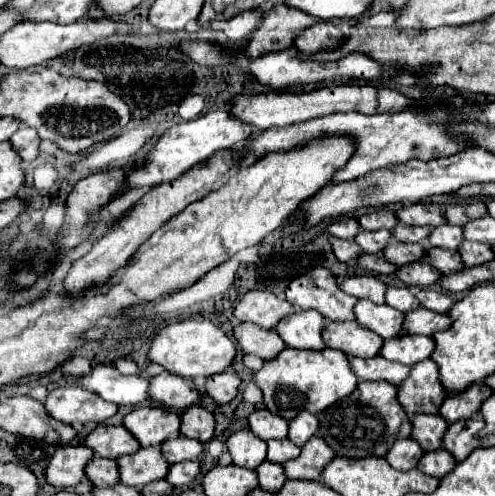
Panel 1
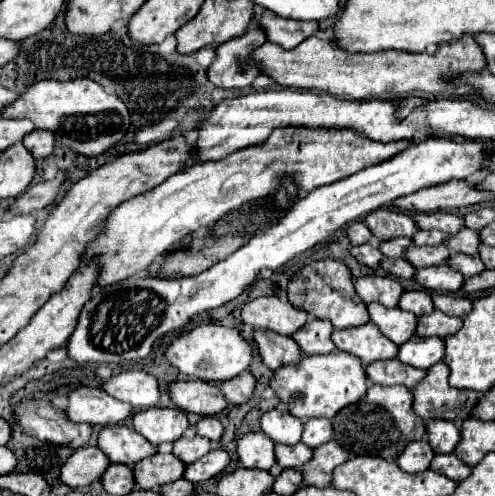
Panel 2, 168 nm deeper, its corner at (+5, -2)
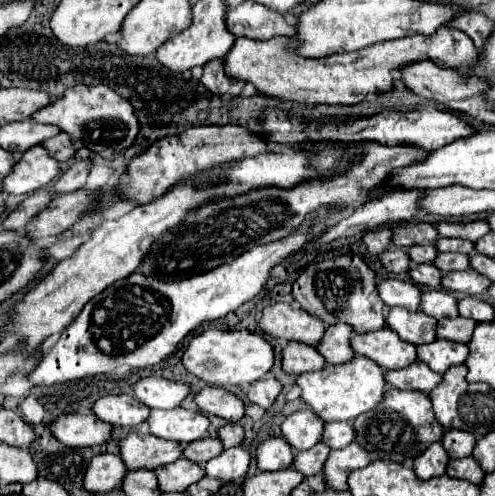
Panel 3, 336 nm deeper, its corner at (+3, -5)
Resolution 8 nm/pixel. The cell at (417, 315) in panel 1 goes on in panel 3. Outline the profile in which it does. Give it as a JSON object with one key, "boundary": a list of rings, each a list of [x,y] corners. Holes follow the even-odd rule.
{"boundary":[[[462,316],[444,318],[444,320],[438,320],[436,336],[452,340],[452,342],[468,342],[474,326],[476,326],[476,322],[470,320],[470,318],[462,318]]]}

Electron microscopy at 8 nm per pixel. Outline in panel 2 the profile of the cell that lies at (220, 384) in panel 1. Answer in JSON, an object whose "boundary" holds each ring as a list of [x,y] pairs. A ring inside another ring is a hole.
{"boundary":[[[248,371],[248,373],[242,373],[242,375],[238,375],[238,377],[222,383],[220,391],[224,393],[224,397],[232,405],[240,405],[240,403],[246,403],[246,401],[252,399],[254,387],[256,387],[256,377]]]}

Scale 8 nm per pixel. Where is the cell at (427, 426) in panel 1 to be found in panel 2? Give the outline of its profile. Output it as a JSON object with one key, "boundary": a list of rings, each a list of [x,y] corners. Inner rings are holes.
{"boundary":[[[428,421],[428,439],[436,453],[454,453],[460,443],[460,429],[452,421]]]}

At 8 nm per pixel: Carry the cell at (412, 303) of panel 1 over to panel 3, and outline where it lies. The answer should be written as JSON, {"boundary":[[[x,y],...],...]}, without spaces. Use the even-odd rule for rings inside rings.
{"boundary":[[[430,290],[430,292],[422,294],[422,298],[420,298],[420,310],[426,312],[428,316],[436,318],[436,320],[454,318],[454,316],[458,316],[456,302],[458,302],[456,296],[450,294],[450,292]]]}

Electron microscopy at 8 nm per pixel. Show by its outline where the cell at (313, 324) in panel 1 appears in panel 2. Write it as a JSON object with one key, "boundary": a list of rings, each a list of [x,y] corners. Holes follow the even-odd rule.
{"boundary":[[[314,319],[308,325],[304,325],[304,329],[300,329],[296,335],[292,335],[292,339],[296,339],[302,353],[306,355],[326,355],[336,351],[336,345],[330,339],[332,331],[334,325],[330,321]]]}

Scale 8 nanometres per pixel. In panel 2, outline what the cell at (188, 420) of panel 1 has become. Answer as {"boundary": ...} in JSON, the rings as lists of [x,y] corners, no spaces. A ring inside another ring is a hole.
{"boundary":[[[204,417],[198,425],[196,425],[196,433],[200,437],[206,437],[206,439],[212,439],[212,441],[220,441],[222,435],[224,435],[224,425],[220,419],[216,417]]]}

